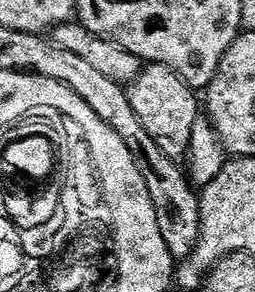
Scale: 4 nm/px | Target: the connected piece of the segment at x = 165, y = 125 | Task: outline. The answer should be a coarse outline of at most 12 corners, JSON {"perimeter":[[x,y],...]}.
{"perimeter":[[145,65],[130,108],[166,156],[187,159],[197,91]]}

